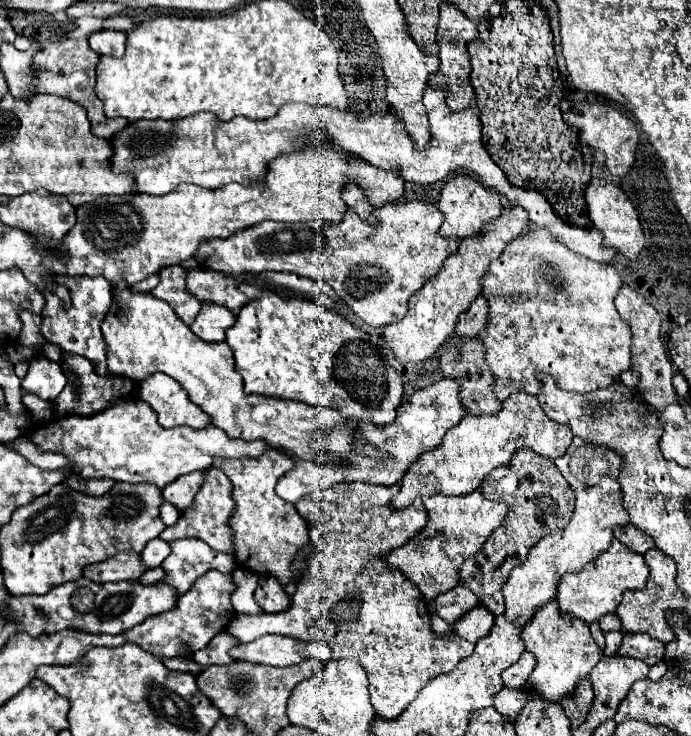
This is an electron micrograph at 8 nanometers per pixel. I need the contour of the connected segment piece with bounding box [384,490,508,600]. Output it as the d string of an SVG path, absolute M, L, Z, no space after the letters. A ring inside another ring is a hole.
M474 490L464 496L428 496L424 498L424 508L428 512L426 528L404 546L388 552L384 558L390 566L402 570L402 574L420 588L426 600L434 600L438 594L458 586L462 562L476 554L484 540L502 524L508 504L488 500L482 490Z

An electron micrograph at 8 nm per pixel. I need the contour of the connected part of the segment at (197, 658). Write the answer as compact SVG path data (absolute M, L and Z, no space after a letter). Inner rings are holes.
M222 630L222 632L218 632L212 640L210 640L210 644L206 646L206 648L202 648L202 650L198 650L194 656L192 656L192 660L194 662L198 662L200 666L208 666L208 664L228 664L228 662L232 662L232 658L230 658L230 650L232 648L236 648L238 644L242 644L236 636L232 636L228 630Z

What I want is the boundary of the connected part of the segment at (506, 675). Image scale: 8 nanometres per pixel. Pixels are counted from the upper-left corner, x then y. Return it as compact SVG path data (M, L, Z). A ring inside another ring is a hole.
M530 654L530 656L520 656L518 658L518 662L516 664L512 664L510 668L506 668L504 672L502 672L502 680L504 680L504 686L510 686L510 688L520 688L520 686L524 686L526 684L526 680L528 680L528 676L530 676L530 672L532 672L532 668L536 666L536 660L534 660L534 656Z

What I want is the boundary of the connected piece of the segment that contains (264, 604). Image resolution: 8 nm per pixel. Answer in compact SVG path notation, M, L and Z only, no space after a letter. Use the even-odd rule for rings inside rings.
M274 576L260 578L258 588L254 592L254 600L264 612L284 612L290 606L290 598L284 586Z

